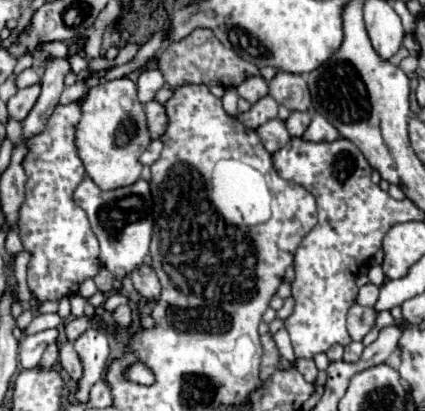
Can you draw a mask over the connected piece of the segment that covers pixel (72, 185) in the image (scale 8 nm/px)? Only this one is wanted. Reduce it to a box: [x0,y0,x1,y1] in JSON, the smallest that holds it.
[18,101,102,303]

